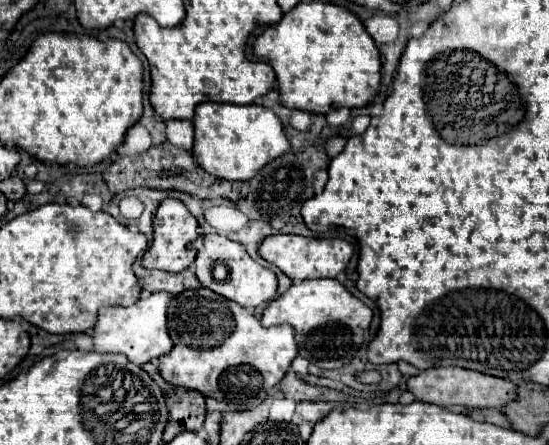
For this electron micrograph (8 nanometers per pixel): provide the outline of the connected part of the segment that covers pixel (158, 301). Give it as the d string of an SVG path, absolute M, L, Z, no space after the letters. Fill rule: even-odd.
M153 293L147 299L139 299L129 307L105 307L101 309L93 327L93 351L97 353L123 353L135 365L149 363L169 349L173 349L167 333L167 303L169 293Z

